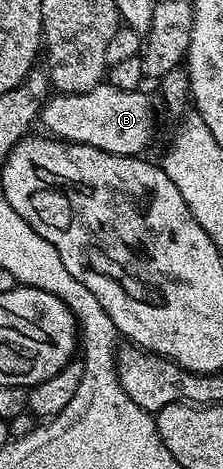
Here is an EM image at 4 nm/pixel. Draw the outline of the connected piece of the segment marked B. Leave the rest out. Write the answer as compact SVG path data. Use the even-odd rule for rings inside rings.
M104 81L80 95L56 94L43 105L42 130L56 139L93 145L105 153L142 156L155 135L155 107L145 91L117 89Z

